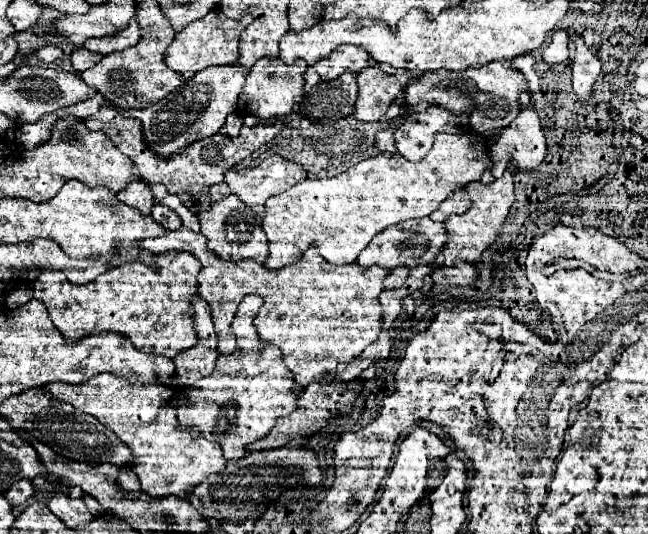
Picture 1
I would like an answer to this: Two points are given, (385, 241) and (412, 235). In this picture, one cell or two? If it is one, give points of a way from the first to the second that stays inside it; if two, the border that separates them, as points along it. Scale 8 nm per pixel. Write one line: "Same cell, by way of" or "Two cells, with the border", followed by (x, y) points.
Same cell, by way of (397, 236)

